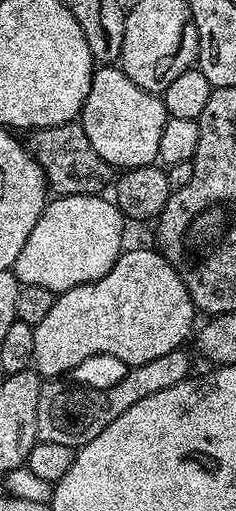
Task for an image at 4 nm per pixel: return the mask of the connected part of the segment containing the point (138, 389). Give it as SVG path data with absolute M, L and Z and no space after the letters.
M186 350L164 353L153 361L145 361L145 365L137 365L124 370L124 375L116 383L108 387L82 387L79 383L63 383L62 378L55 377L43 383L41 397L37 397L37 429L38 442L54 441L56 445L69 445L76 449L93 441L101 429L113 425L125 409L137 405L137 401L145 401L145 397L153 397L153 393L161 393L161 389L169 389L169 385L177 385L192 374L191 359Z

